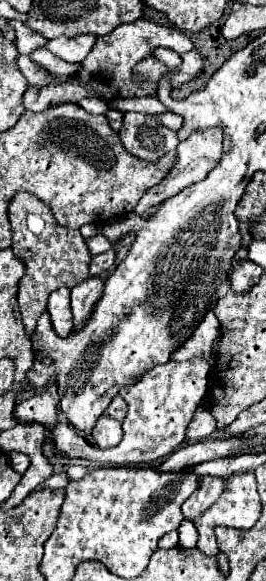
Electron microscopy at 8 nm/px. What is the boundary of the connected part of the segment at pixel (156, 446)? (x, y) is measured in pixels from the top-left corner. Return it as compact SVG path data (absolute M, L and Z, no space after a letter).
M187 360L187 362L167 362L155 366L151 372L141 376L133 386L121 388L121 396L127 402L129 410L123 420L123 440L107 450L91 446L81 438L65 420L59 420L55 428L49 430L55 450L69 458L95 460L99 464L149 464L159 458L169 456L185 440L185 430L193 420L197 406L201 404L207 390L209 364L205 360Z

